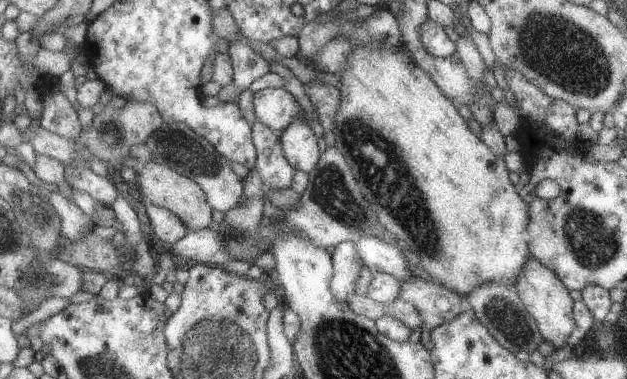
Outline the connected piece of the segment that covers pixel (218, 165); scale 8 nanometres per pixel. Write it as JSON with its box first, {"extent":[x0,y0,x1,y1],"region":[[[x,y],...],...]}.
{"extent":[144,121,246,213],"region":[[[164,121],[144,144],[152,154],[152,160],[169,167],[176,173],[195,181],[205,191],[209,204],[223,213],[241,204],[245,192],[246,179],[233,171],[233,163],[224,157],[207,140],[198,135],[187,123]]]}

